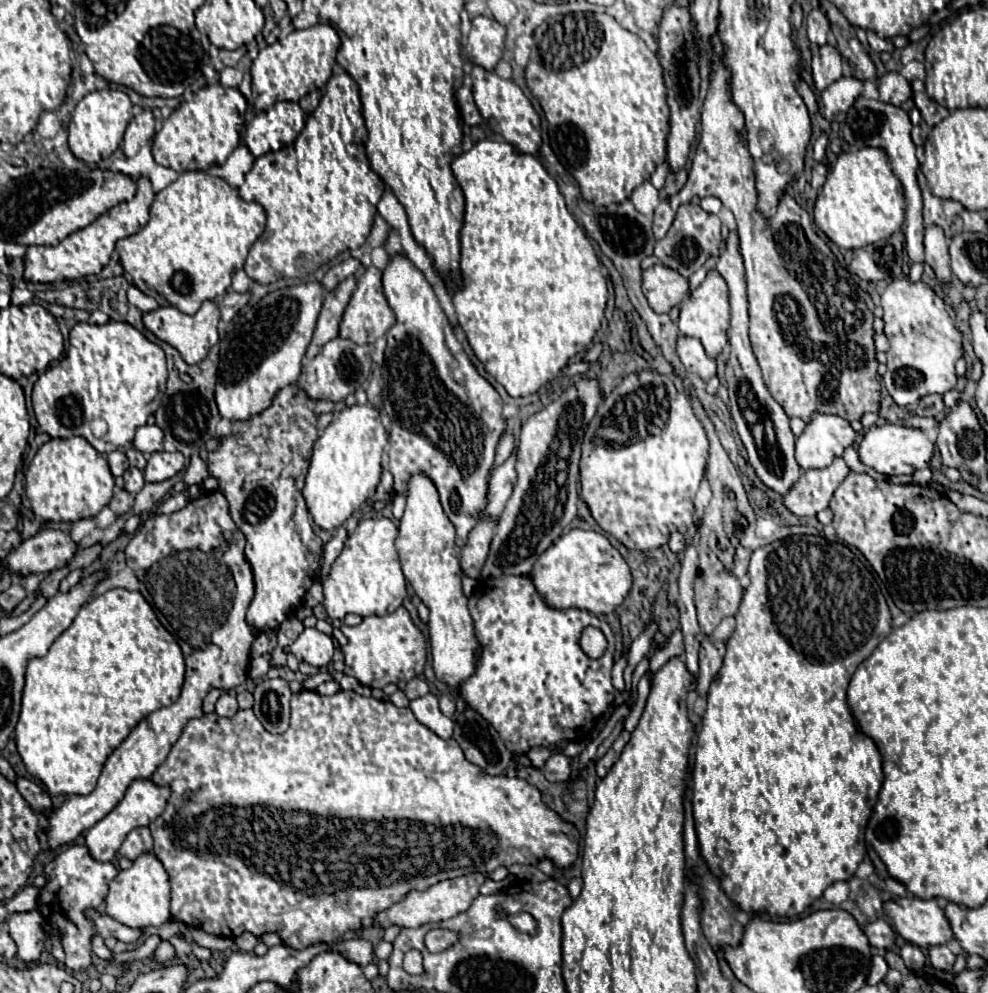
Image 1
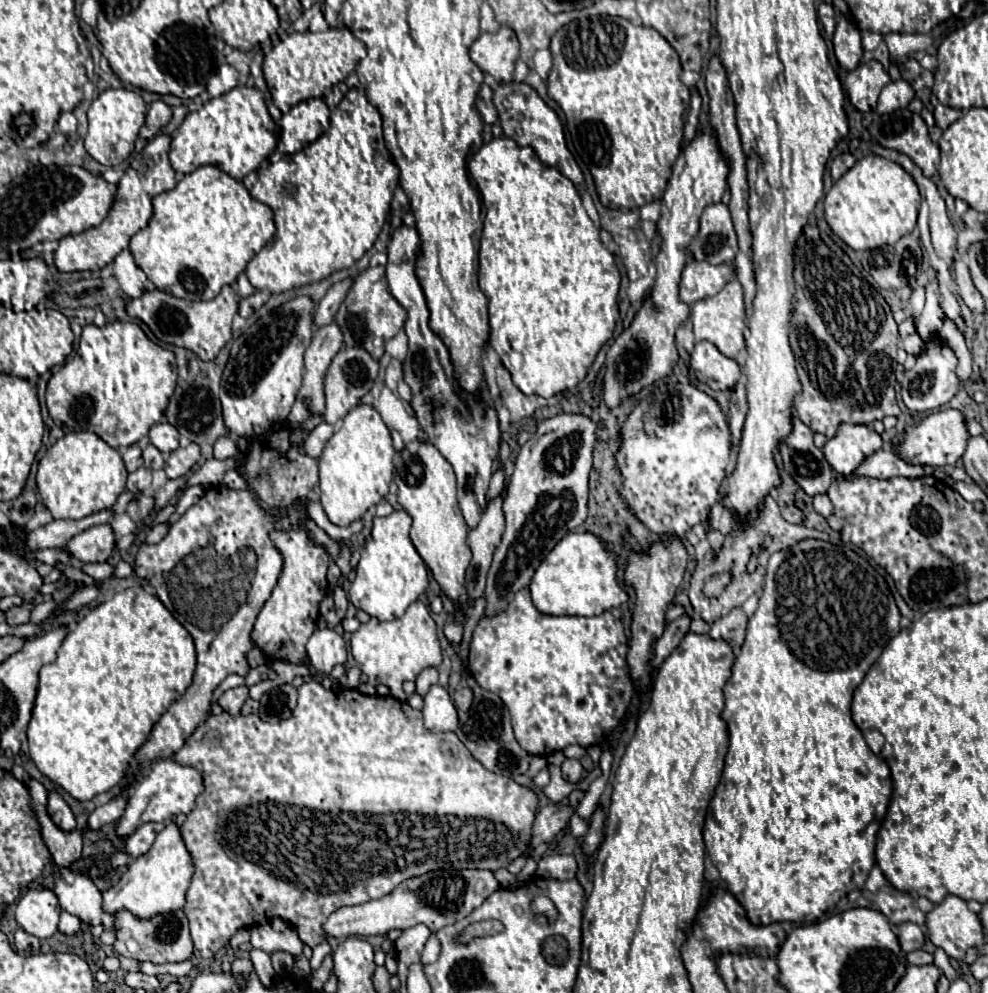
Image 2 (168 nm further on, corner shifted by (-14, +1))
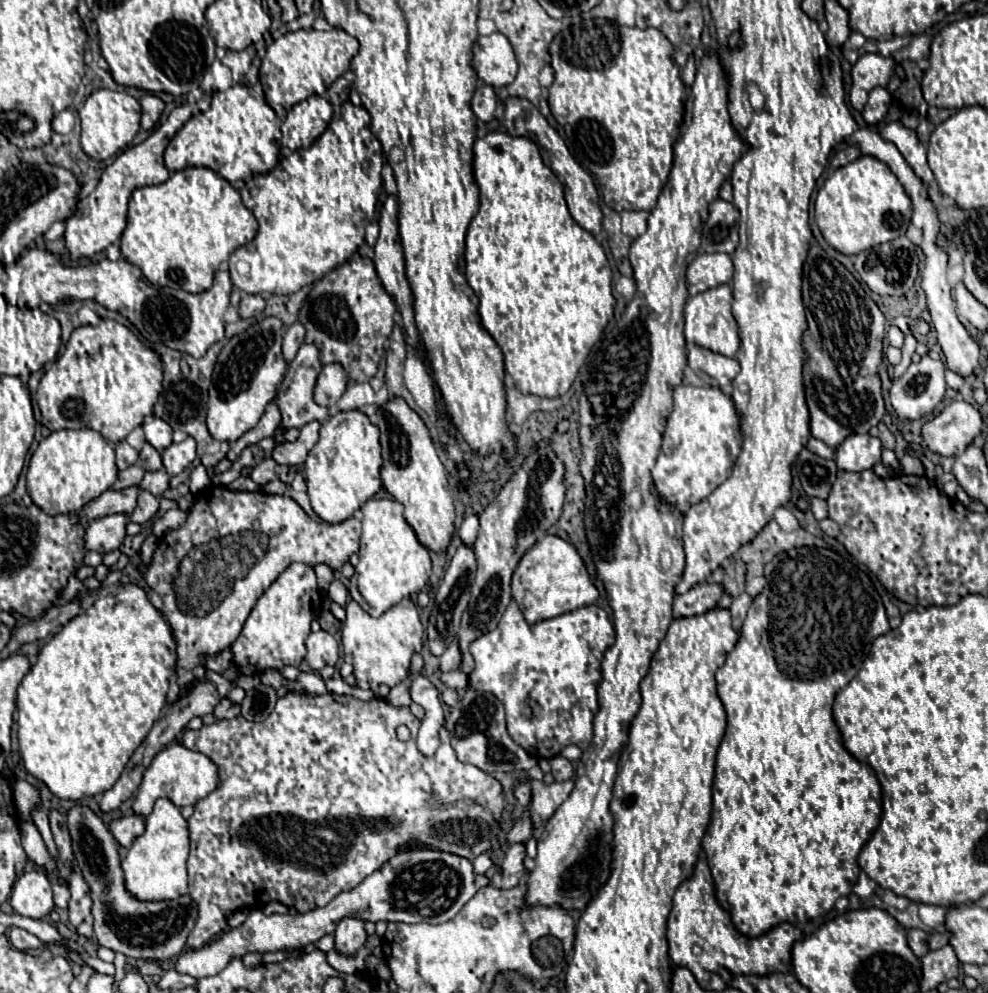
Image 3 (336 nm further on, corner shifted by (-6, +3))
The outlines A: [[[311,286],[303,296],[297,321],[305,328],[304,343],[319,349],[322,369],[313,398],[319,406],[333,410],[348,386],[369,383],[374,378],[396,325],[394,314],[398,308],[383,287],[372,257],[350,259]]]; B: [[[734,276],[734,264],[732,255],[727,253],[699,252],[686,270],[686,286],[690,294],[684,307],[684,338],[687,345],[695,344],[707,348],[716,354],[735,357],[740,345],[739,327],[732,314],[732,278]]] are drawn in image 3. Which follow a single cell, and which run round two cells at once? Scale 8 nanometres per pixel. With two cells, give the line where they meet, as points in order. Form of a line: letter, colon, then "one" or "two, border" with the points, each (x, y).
A: two, border (322, 365), (333, 362), (337, 363), (345, 372), (348, 385)
B: two, border (730, 285), (722, 283), (690, 296)

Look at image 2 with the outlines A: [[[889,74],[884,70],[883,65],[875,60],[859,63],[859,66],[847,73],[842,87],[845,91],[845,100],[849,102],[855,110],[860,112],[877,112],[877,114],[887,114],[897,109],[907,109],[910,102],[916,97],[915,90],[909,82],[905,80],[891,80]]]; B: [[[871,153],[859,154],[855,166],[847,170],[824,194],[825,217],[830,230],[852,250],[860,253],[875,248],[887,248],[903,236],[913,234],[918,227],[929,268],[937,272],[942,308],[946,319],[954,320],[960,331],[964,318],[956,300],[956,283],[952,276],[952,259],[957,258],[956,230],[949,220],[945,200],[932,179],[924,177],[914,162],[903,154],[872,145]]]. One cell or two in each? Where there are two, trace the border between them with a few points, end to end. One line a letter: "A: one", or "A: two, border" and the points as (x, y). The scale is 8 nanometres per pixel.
A: two, border (890, 79), (878, 95), (875, 111)
B: two, border (871, 152), (896, 161), (914, 181), (920, 197), (916, 225)

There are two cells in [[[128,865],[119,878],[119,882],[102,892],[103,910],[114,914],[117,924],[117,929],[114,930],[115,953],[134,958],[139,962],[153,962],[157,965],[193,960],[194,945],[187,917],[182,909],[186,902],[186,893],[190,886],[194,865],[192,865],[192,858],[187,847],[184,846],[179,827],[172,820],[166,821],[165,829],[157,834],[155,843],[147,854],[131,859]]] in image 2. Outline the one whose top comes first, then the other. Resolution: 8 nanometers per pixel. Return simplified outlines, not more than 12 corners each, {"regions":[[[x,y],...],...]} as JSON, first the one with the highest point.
{"regions":[[[172,820],[102,892],[103,910],[183,909],[194,865]],[[185,913],[115,914],[114,951],[139,962],[193,960]]]}

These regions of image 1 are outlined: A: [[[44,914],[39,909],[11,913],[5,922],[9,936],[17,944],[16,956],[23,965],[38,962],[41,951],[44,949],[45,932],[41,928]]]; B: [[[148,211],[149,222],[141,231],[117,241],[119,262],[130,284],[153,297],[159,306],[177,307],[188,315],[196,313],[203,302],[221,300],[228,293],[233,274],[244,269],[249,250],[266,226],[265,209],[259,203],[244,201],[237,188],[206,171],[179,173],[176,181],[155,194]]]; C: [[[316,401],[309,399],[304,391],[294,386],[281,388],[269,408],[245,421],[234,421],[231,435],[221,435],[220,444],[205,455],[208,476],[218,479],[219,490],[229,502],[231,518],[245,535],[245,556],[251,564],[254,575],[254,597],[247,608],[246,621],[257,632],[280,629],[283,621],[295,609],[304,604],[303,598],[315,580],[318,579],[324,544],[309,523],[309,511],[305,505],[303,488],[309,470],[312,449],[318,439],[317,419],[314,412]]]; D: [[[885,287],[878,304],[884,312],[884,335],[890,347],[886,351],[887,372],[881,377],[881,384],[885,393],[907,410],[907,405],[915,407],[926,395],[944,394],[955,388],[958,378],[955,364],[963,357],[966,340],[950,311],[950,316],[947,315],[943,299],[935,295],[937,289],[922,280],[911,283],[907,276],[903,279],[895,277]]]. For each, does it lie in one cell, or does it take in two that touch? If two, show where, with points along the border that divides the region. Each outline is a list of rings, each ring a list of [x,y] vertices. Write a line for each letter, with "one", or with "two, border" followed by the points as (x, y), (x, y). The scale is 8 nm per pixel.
A: one
B: one
C: one
D: one

